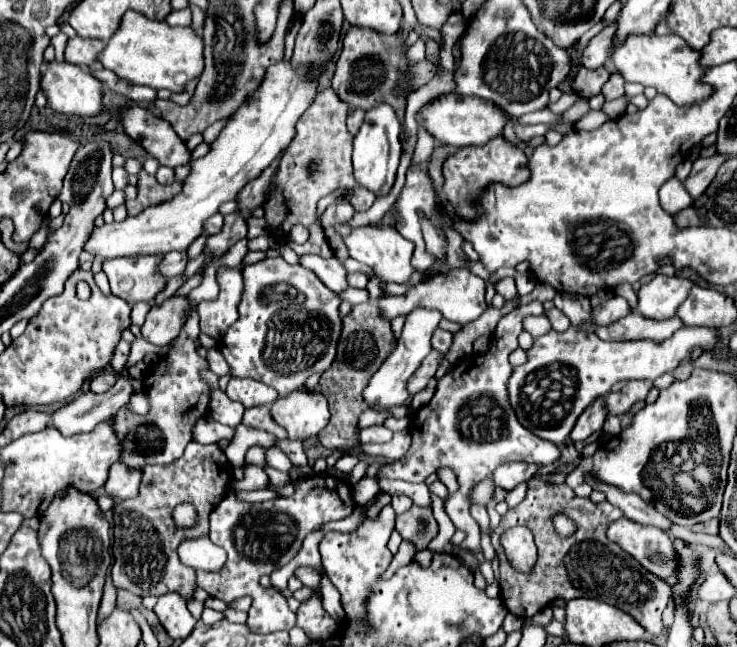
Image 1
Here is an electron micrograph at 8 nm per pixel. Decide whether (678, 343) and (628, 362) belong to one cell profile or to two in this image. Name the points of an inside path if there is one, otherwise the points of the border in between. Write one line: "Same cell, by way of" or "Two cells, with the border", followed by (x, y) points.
Same cell, by way of (653, 351)

